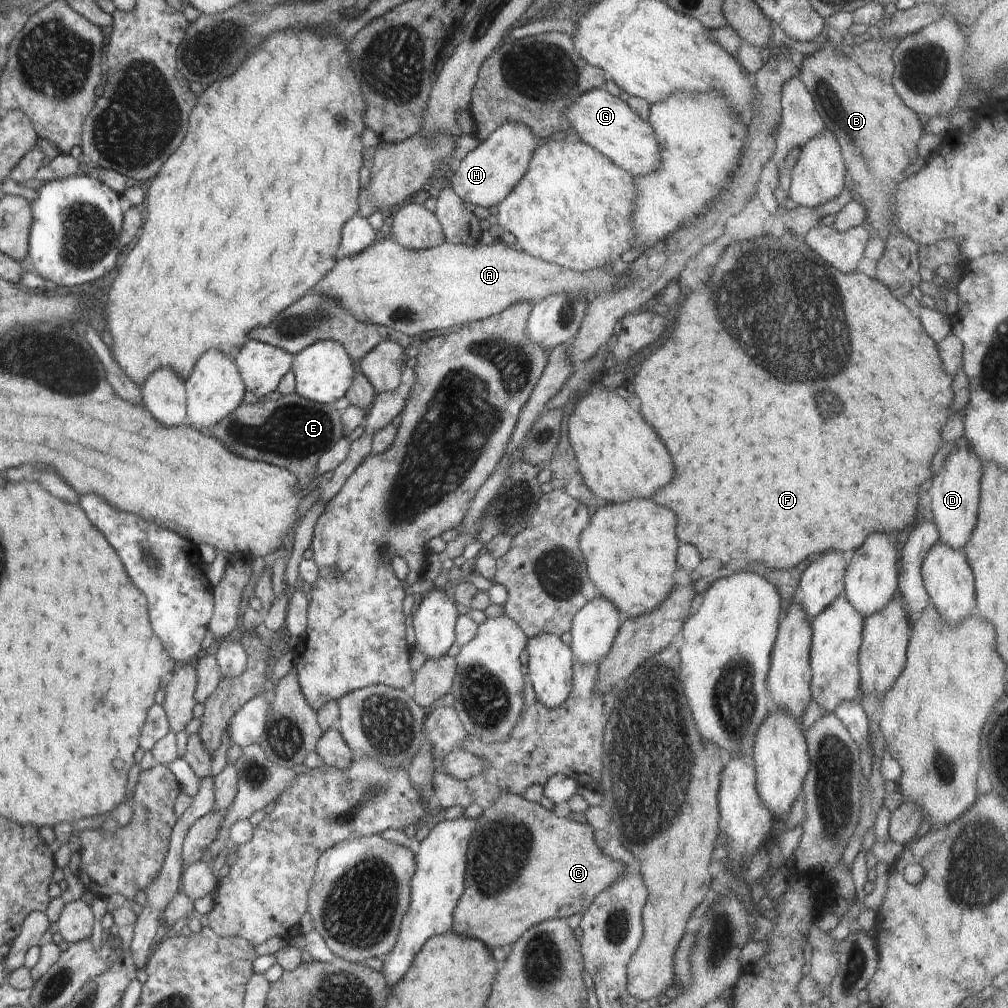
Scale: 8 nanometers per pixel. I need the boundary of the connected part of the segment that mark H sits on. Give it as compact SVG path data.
M508 122L499 126L488 138L466 154L456 165L456 170L451 171L450 186L464 202L476 206L490 208L500 204L514 190L514 187L524 178L532 153L538 146L538 139L528 126L521 122Z

